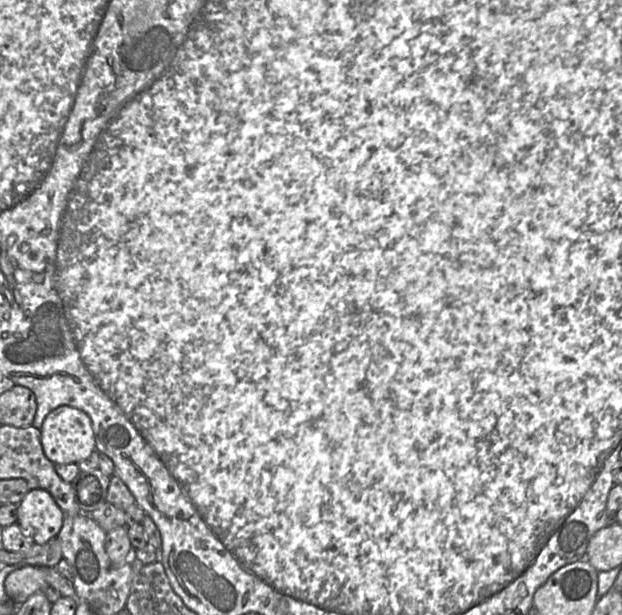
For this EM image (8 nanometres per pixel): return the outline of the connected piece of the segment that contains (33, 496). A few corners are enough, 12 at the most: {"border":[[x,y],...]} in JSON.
{"border":[[46,490],[18,504],[16,524],[35,544],[56,538],[63,511]]}

